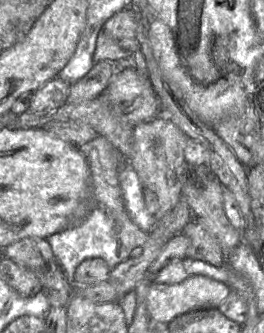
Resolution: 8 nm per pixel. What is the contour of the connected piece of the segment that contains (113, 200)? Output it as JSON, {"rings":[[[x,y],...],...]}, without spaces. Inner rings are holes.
{"rings":[[[98,136],[92,141],[81,144],[78,148],[90,169],[88,210],[80,220],[47,239],[57,262],[72,286],[74,286],[75,271],[84,260],[102,258],[112,270],[129,258],[139,256],[149,237],[149,233],[141,230],[131,220],[125,207],[118,179],[124,157],[104,136]]]}

